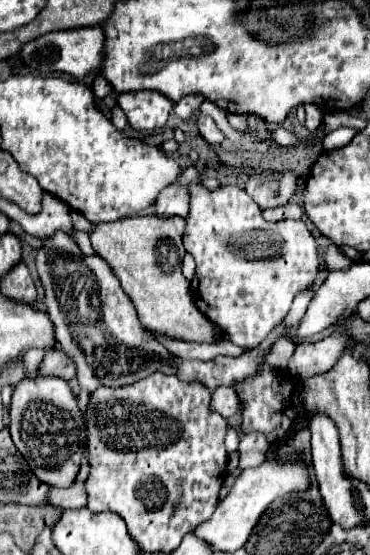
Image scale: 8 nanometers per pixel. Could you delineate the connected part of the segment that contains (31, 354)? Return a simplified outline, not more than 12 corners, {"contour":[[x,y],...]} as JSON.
{"contour":[[28,349],[24,353],[24,365],[32,369],[44,359],[44,349]]}

